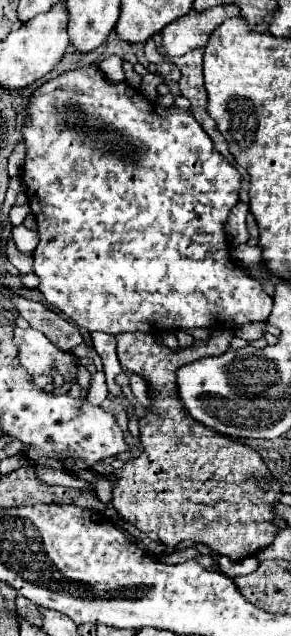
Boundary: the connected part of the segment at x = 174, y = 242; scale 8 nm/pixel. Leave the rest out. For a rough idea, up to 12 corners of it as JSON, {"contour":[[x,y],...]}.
{"contour":[[97,63],[35,89],[45,301],[89,333],[237,329],[273,299],[191,111]]}

